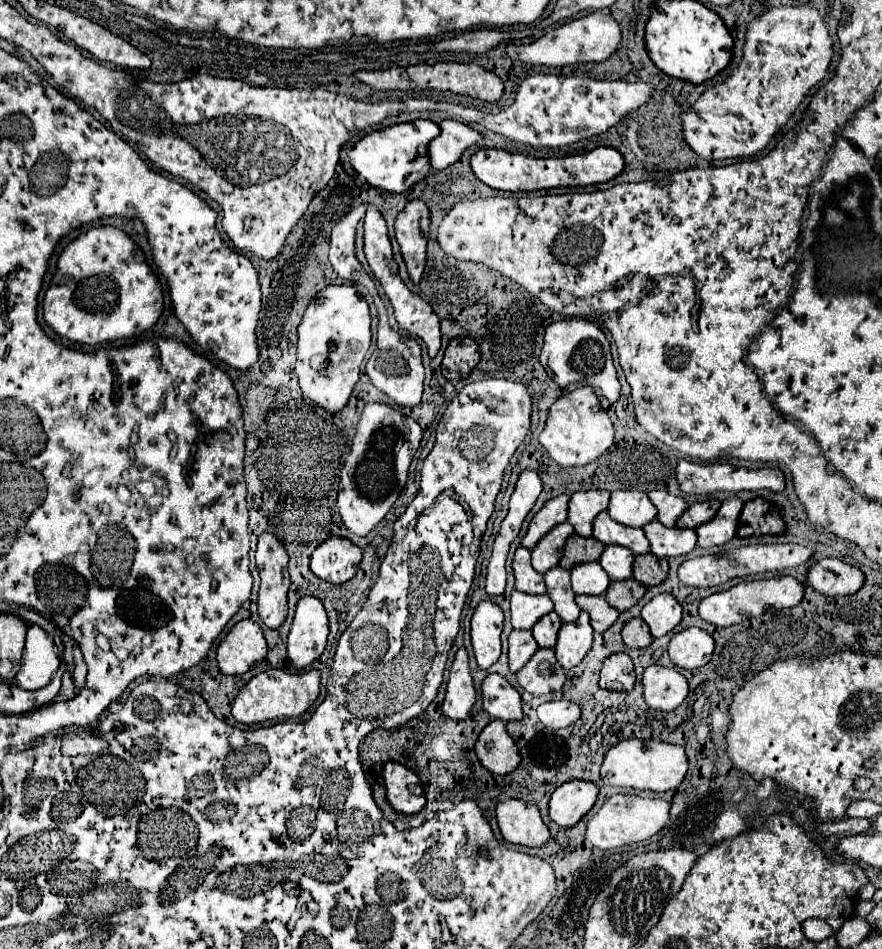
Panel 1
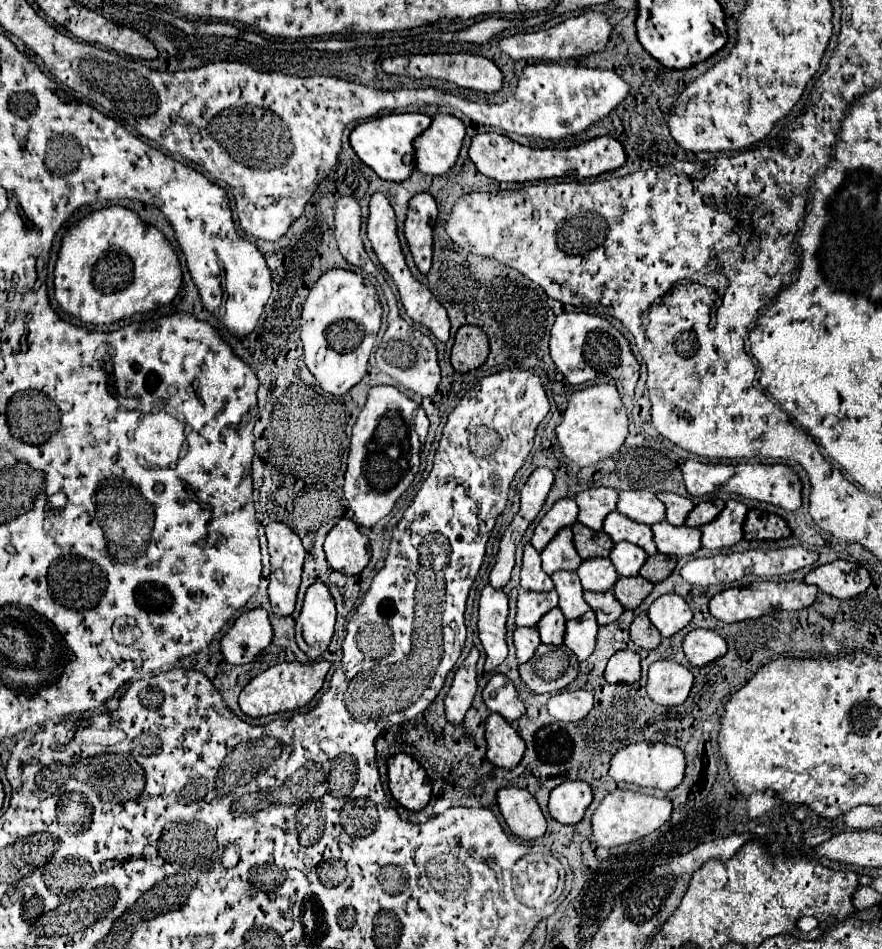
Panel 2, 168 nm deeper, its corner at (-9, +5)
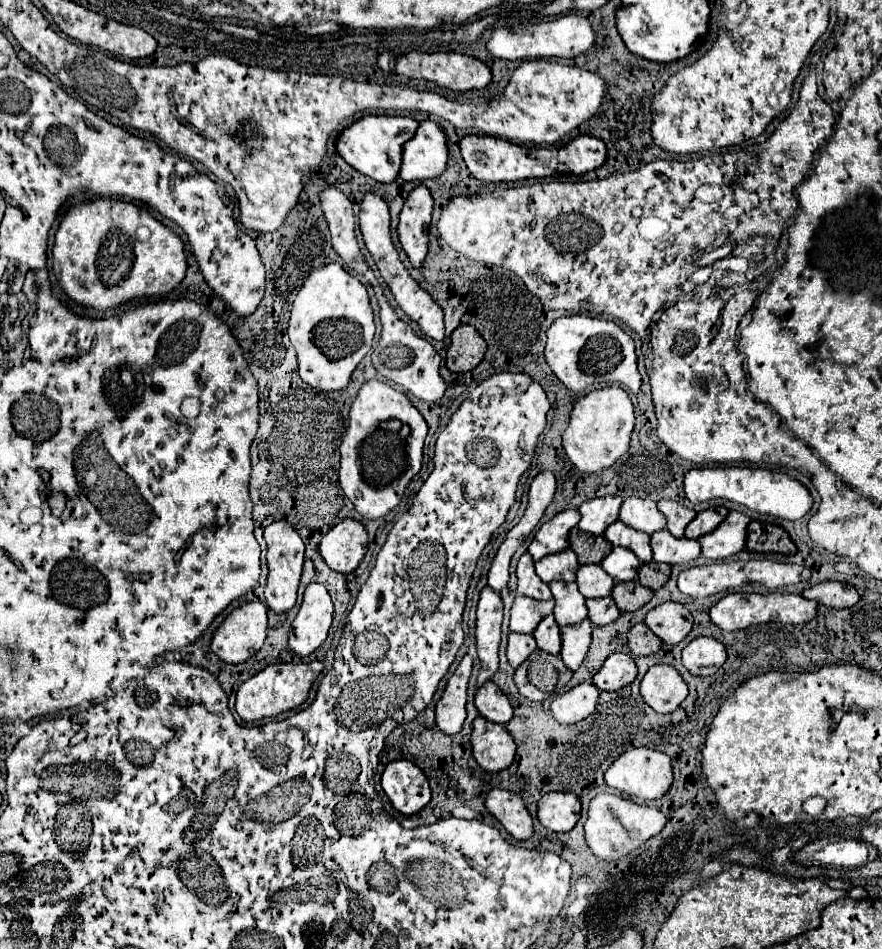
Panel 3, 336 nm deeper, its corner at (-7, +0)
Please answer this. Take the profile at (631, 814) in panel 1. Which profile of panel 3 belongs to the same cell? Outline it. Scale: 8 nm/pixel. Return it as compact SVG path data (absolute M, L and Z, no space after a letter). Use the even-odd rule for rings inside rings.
M598 794L588 808L588 820L584 824L586 842L590 850L606 862L620 860L628 856L632 850L640 848L646 840L660 834L666 824L664 814L654 806L640 806L632 800L626 800L618 794Z

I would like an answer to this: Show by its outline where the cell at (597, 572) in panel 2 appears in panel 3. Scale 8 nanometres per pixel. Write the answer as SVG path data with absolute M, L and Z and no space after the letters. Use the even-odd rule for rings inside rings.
M584 564L584 566L580 566L576 582L578 582L578 590L586 598L610 596L612 586L614 586L614 580L602 570L600 564Z

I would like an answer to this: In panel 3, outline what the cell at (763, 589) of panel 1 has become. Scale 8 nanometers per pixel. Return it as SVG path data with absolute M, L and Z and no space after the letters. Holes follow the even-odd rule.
M778 592L766 594L766 596L748 594L746 598L744 598L744 594L728 594L718 604L712 606L710 618L718 628L722 628L726 632L734 632L734 630L744 630L748 626L764 624L770 620L776 620L782 624L806 624L816 616L816 608L818 608L818 604L814 604L802 596L796 596L796 594L778 594Z

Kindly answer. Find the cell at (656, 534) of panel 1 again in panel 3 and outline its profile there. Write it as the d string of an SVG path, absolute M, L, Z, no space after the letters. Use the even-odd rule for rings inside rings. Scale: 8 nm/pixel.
M668 530L652 534L652 554L656 562L684 564L700 556L700 542L688 538L674 538Z

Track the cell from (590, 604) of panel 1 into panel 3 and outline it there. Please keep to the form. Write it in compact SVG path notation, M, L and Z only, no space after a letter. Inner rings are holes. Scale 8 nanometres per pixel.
M612 596L590 598L590 600L586 600L586 606L588 606L588 618L594 626L606 626L620 616L620 610L618 610L616 602L612 600Z

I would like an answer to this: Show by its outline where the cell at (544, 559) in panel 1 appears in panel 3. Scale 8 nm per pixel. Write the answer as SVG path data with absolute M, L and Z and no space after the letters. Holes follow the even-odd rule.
M568 548L558 554L544 556L542 560L536 562L536 574L540 576L542 582L550 584L554 580L562 582L574 582L576 580L576 570L578 570L578 558L576 554Z

